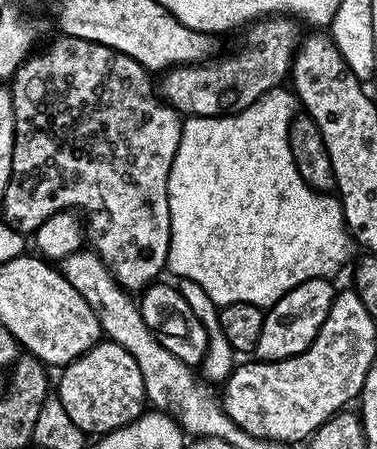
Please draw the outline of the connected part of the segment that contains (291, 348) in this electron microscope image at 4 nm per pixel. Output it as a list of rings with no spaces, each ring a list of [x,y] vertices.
[[[328,278],[307,280],[292,288],[277,304],[271,305],[264,313],[262,334],[258,338],[255,355],[262,360],[289,360],[292,356],[302,354],[314,342],[320,333],[322,322],[330,314],[334,295],[333,281]]]

